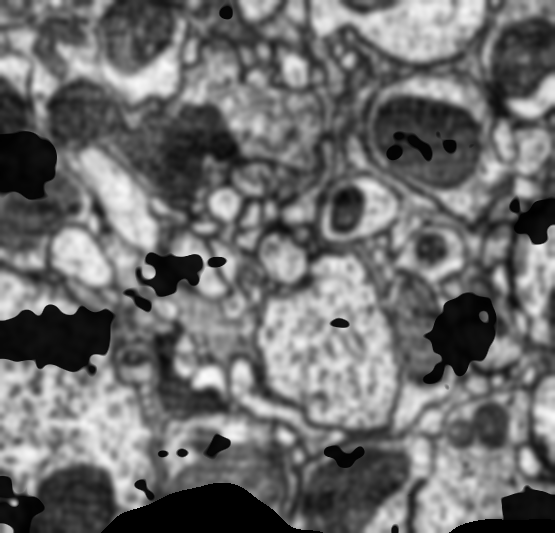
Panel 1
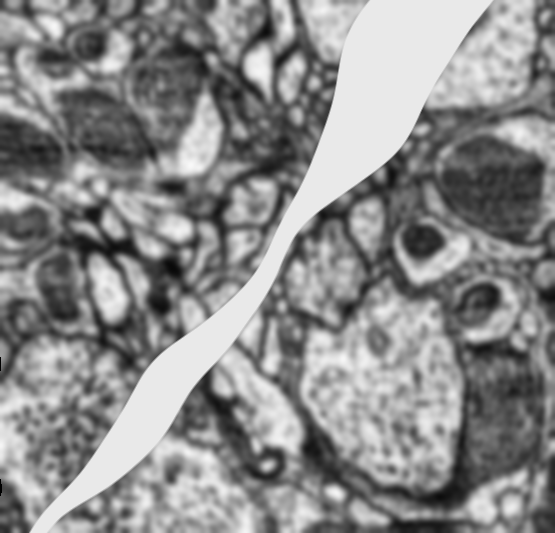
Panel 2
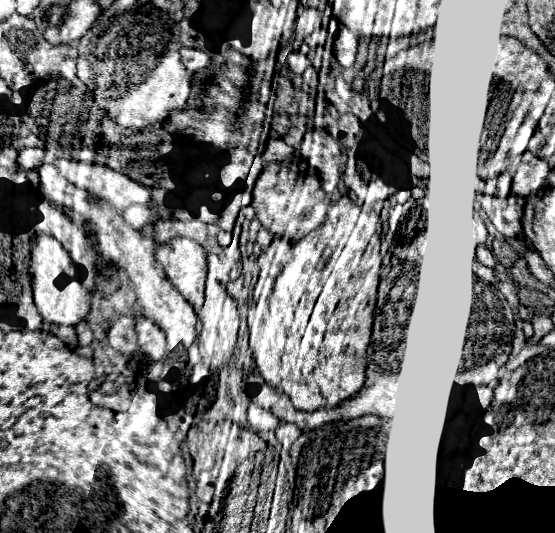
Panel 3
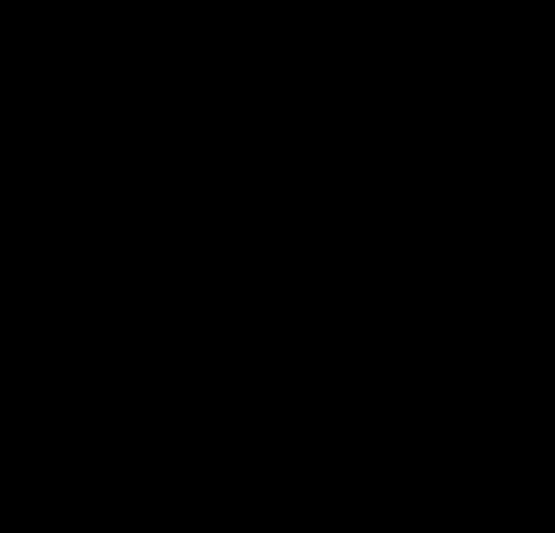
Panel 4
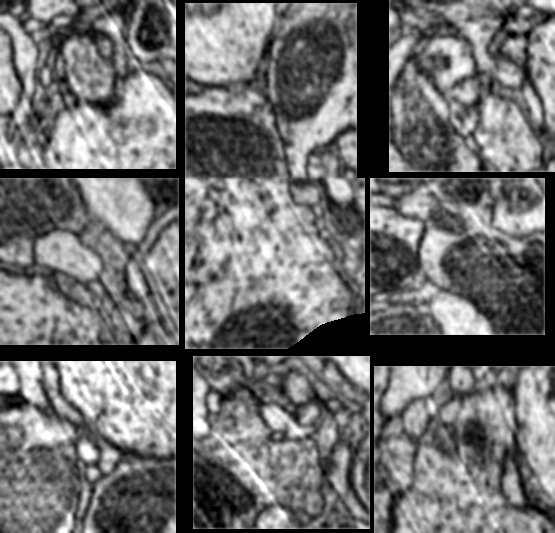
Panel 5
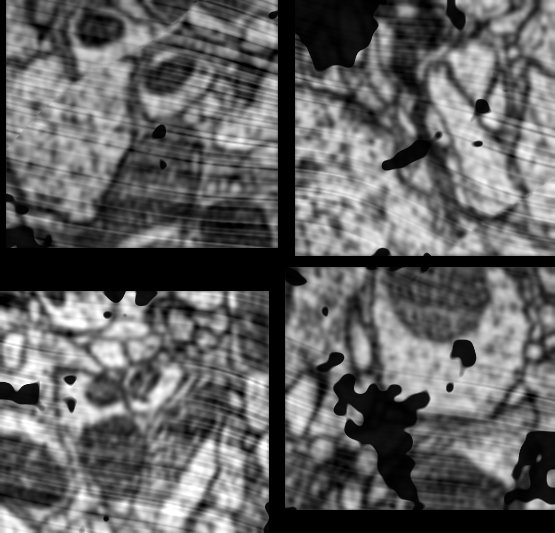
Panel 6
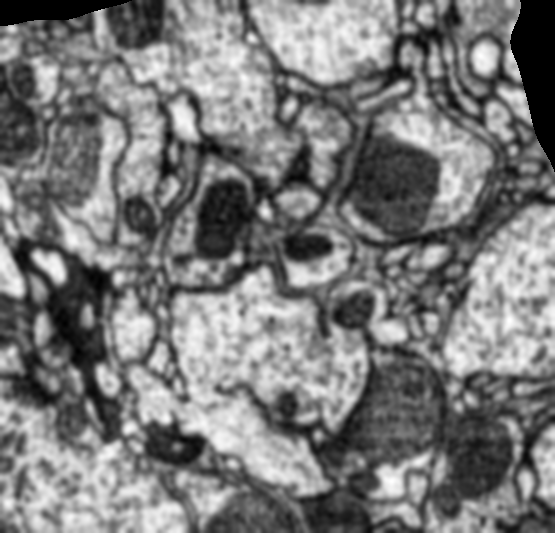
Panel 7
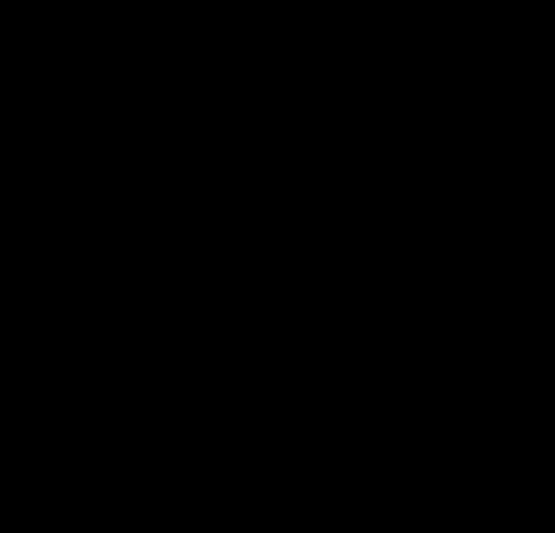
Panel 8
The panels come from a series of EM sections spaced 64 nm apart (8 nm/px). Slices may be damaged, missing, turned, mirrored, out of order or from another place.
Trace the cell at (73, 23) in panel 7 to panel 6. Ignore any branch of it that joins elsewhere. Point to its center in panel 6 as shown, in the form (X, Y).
(218, 324)

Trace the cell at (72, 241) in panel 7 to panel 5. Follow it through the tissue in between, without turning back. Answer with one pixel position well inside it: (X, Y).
(45, 4)

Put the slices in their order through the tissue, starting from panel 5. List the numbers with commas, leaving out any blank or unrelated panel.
5, 1, 3, 2, 6, 7

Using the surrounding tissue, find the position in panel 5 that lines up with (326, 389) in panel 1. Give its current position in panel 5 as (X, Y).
(116, 405)

